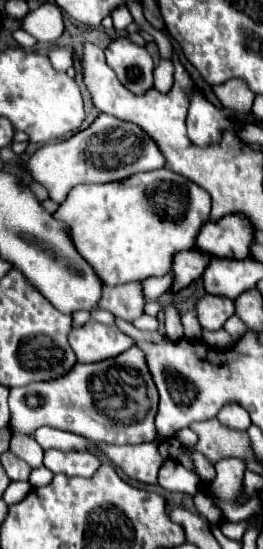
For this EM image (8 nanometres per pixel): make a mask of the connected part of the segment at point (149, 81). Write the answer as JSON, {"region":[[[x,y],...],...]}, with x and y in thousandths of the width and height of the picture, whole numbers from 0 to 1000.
{"region":[[[487,67],[433,71],[403,86],[403,115],[433,126],[456,151],[487,166],[517,173],[548,173],[586,158],[578,104],[548,86],[510,82]]]}

